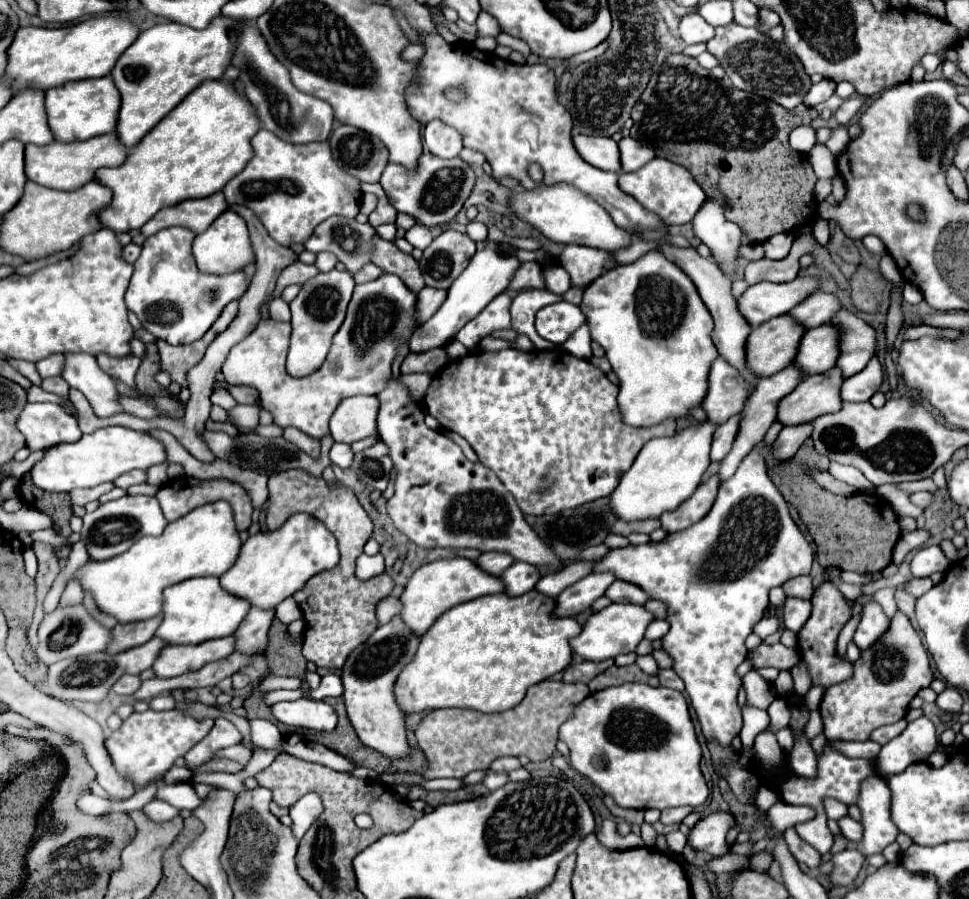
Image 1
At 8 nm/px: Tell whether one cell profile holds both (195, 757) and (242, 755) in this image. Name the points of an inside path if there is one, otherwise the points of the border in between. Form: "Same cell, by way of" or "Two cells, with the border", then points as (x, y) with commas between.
Two cells, with the border (214, 758), (215, 754), (219, 750), (242, 743)

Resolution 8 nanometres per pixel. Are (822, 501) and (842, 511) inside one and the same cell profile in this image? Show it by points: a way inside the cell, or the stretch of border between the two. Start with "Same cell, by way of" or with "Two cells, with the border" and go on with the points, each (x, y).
Same cell, by way of (831, 510)

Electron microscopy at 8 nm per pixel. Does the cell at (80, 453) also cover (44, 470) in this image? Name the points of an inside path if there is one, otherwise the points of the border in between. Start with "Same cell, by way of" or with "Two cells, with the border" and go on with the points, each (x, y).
Same cell, by way of (61, 455)

